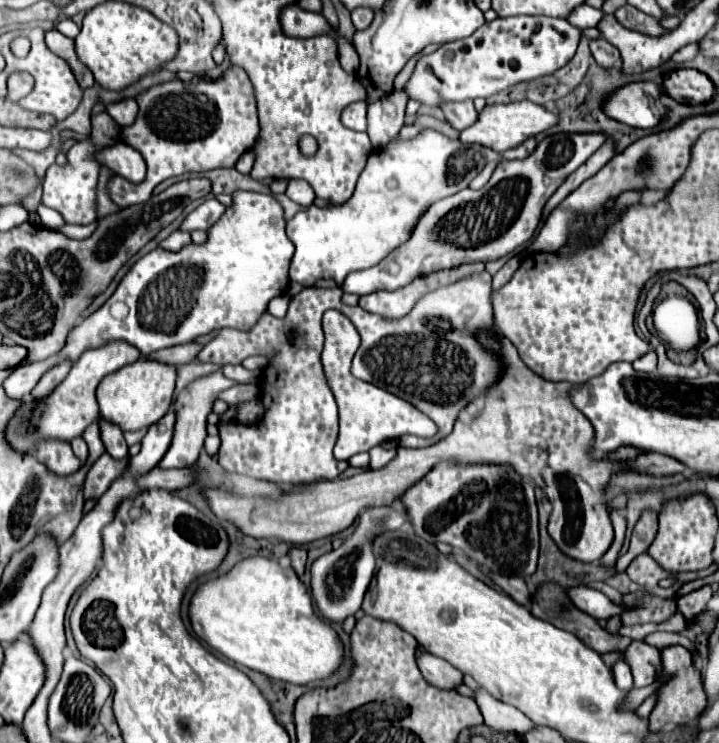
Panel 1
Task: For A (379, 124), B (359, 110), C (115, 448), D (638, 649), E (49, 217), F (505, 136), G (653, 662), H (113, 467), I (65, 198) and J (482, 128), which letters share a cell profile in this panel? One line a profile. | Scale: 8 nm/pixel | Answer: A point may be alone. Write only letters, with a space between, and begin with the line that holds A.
A
B
C
D G
E
F J
H
I

